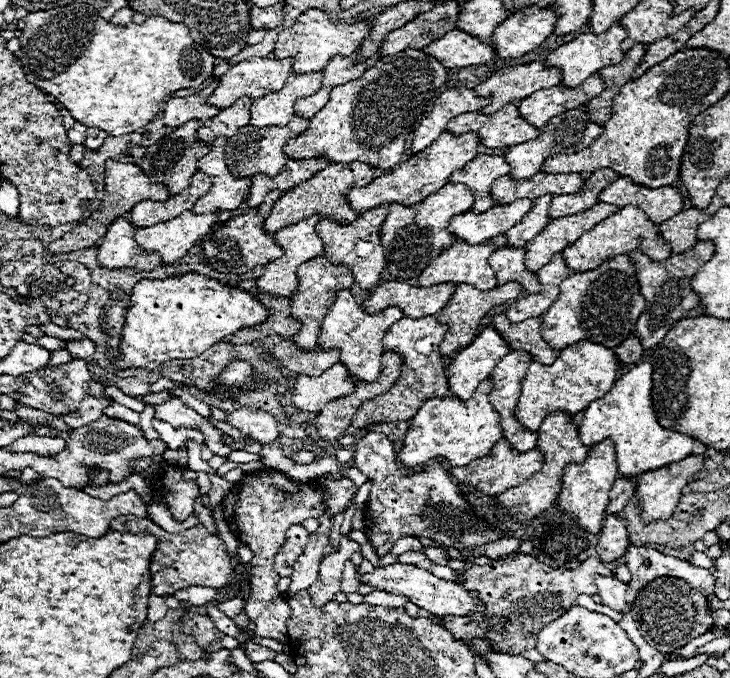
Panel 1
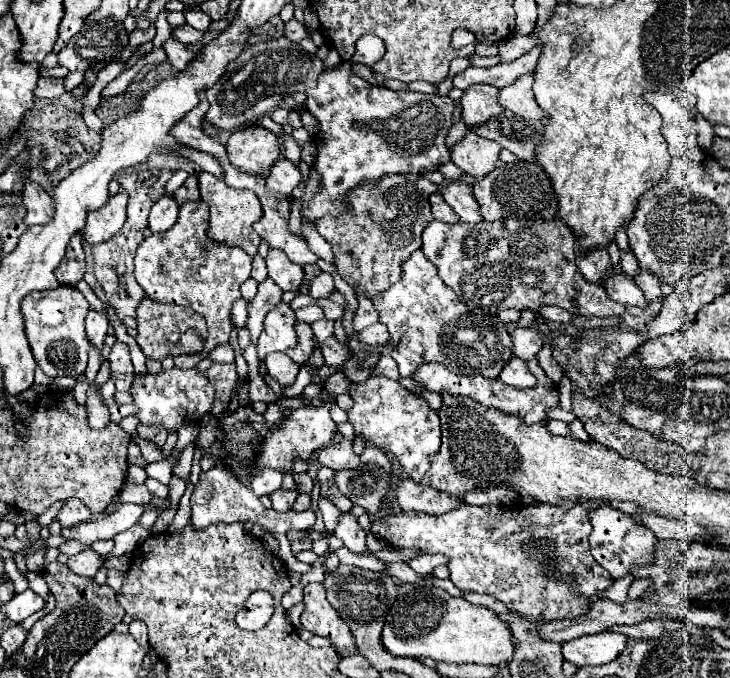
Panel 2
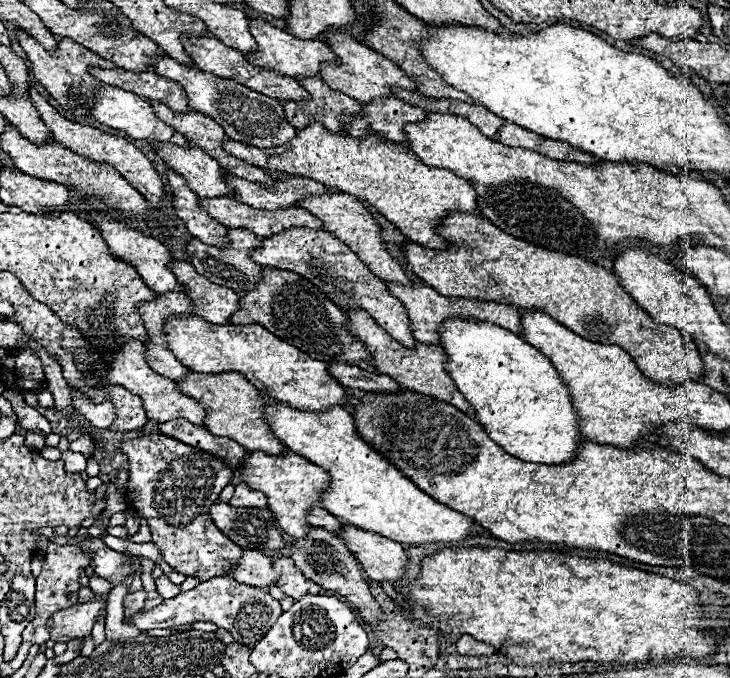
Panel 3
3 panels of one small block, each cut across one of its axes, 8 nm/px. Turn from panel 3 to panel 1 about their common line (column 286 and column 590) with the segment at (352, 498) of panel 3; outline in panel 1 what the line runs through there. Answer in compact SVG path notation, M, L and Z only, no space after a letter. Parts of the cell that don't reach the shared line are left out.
M648 362L634 364L628 372L624 372L612 386L612 390L594 400L582 416L578 434L580 442L588 448L596 446L598 442L610 438L616 448L616 464L618 464L618 474L632 478L640 476L650 470L658 470L662 466L668 466L672 462L680 462L686 456L690 456L694 438L672 432L662 428L656 422L652 402L650 402L650 390L652 390L652 366Z

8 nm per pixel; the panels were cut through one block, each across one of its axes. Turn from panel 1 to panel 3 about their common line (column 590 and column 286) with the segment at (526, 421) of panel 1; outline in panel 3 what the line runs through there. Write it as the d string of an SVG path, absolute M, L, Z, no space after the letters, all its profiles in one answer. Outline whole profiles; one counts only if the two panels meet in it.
M190 314L188 318L172 316L164 326L164 336L168 348L172 348L176 358L196 372L240 372L258 390L264 390L274 400L288 402L290 406L296 406L300 410L320 412L336 404L350 404L340 382L328 374L326 362L312 360L308 354L270 334L260 324L210 324L194 314Z

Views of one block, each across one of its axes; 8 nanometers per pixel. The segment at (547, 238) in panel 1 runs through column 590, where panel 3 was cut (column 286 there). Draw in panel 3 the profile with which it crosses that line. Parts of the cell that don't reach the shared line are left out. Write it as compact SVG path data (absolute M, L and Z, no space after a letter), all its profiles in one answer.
M220 196L220 198L198 198L200 206L212 216L216 218L220 224L224 224L226 228L248 228L252 230L256 236L260 238L268 238L272 234L278 234L280 230L286 230L286 228L292 228L292 226L310 226L310 228L324 228L324 224L314 216L310 214L308 210L304 208L296 208L296 206L290 206L290 208L282 208L282 210L258 210L258 208L252 208L252 206L246 206L230 196Z

